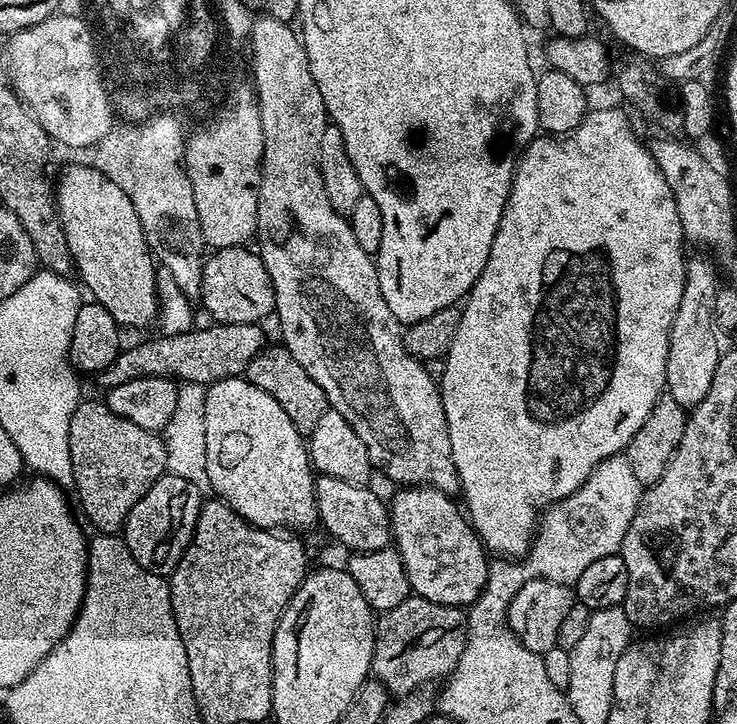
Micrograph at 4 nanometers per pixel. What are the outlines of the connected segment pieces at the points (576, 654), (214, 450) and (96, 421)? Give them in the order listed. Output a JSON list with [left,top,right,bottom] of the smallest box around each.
[[570,607,634,704],[205,376,318,530],[70,399,167,534]]

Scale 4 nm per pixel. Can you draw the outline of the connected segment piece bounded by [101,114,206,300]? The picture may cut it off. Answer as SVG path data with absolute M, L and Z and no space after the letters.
M152 114L148 121L136 122L136 132L120 132L120 136L106 133L108 140L101 138L104 142L102 174L120 185L122 194L134 202L134 210L144 221L144 237L153 257L170 270L178 288L194 300L201 292L206 245L198 222L198 206L194 206L194 190L184 168L186 131L178 117L160 115L164 114Z

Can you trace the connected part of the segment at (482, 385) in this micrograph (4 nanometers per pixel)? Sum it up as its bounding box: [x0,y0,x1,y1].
[438,108,686,558]

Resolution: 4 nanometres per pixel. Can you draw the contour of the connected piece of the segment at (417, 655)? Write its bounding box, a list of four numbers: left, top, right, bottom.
[371,594,468,697]

